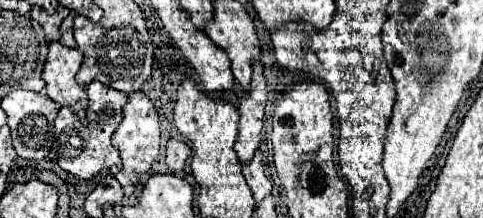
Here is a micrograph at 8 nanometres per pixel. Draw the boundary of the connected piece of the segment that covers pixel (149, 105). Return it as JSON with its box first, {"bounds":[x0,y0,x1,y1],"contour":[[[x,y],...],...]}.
{"bounds":[113,92,160,196],"contour":[[[133,92],[129,96],[129,102],[123,106],[123,120],[113,132],[113,146],[119,150],[119,156],[123,160],[121,172],[115,174],[119,180],[125,196],[131,196],[135,190],[135,184],[139,184],[141,176],[149,172],[151,164],[157,160],[160,152],[160,119],[153,102],[143,92]]]}

